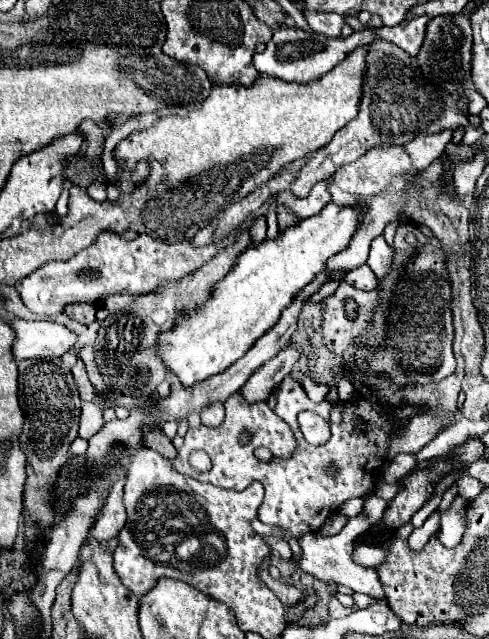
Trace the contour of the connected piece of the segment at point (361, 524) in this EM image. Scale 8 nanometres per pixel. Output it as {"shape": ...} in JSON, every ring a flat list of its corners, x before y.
{"shape":[[372,496,364,502,364,510,360,516,354,516,350,518,350,522,342,528,340,534,332,536,332,538,322,538,320,534,308,534,308,536,302,536,298,540,302,552,300,552,300,558,290,558,290,562,296,564,296,568,300,568,302,572,308,572,310,576,322,580,322,582,328,582,328,580,334,580,342,586,348,586,352,588,354,592,362,592,362,594,368,594,376,600,384,600,384,588,380,584,380,578,376,576,376,570,372,568,364,568,364,566,358,566,352,562,352,552,354,552,354,546,356,546,356,540,358,536,362,536,372,524,376,524,380,518,382,518,382,512,386,510,386,500,380,500,378,496]]}

